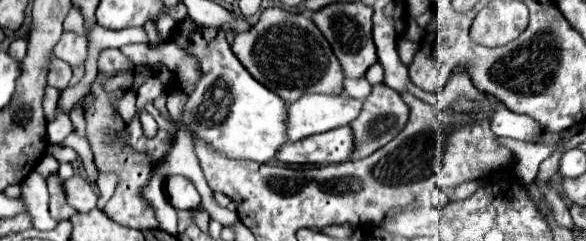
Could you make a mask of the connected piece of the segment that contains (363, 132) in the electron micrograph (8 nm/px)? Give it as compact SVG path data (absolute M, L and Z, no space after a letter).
M374 85L372 93L364 101L360 117L356 117L356 121L352 121L352 129L356 133L356 145L358 145L356 159L362 159L362 157L374 153L376 149L384 147L386 143L390 143L404 129L408 115L410 115L408 105L394 89L388 89L388 85Z

